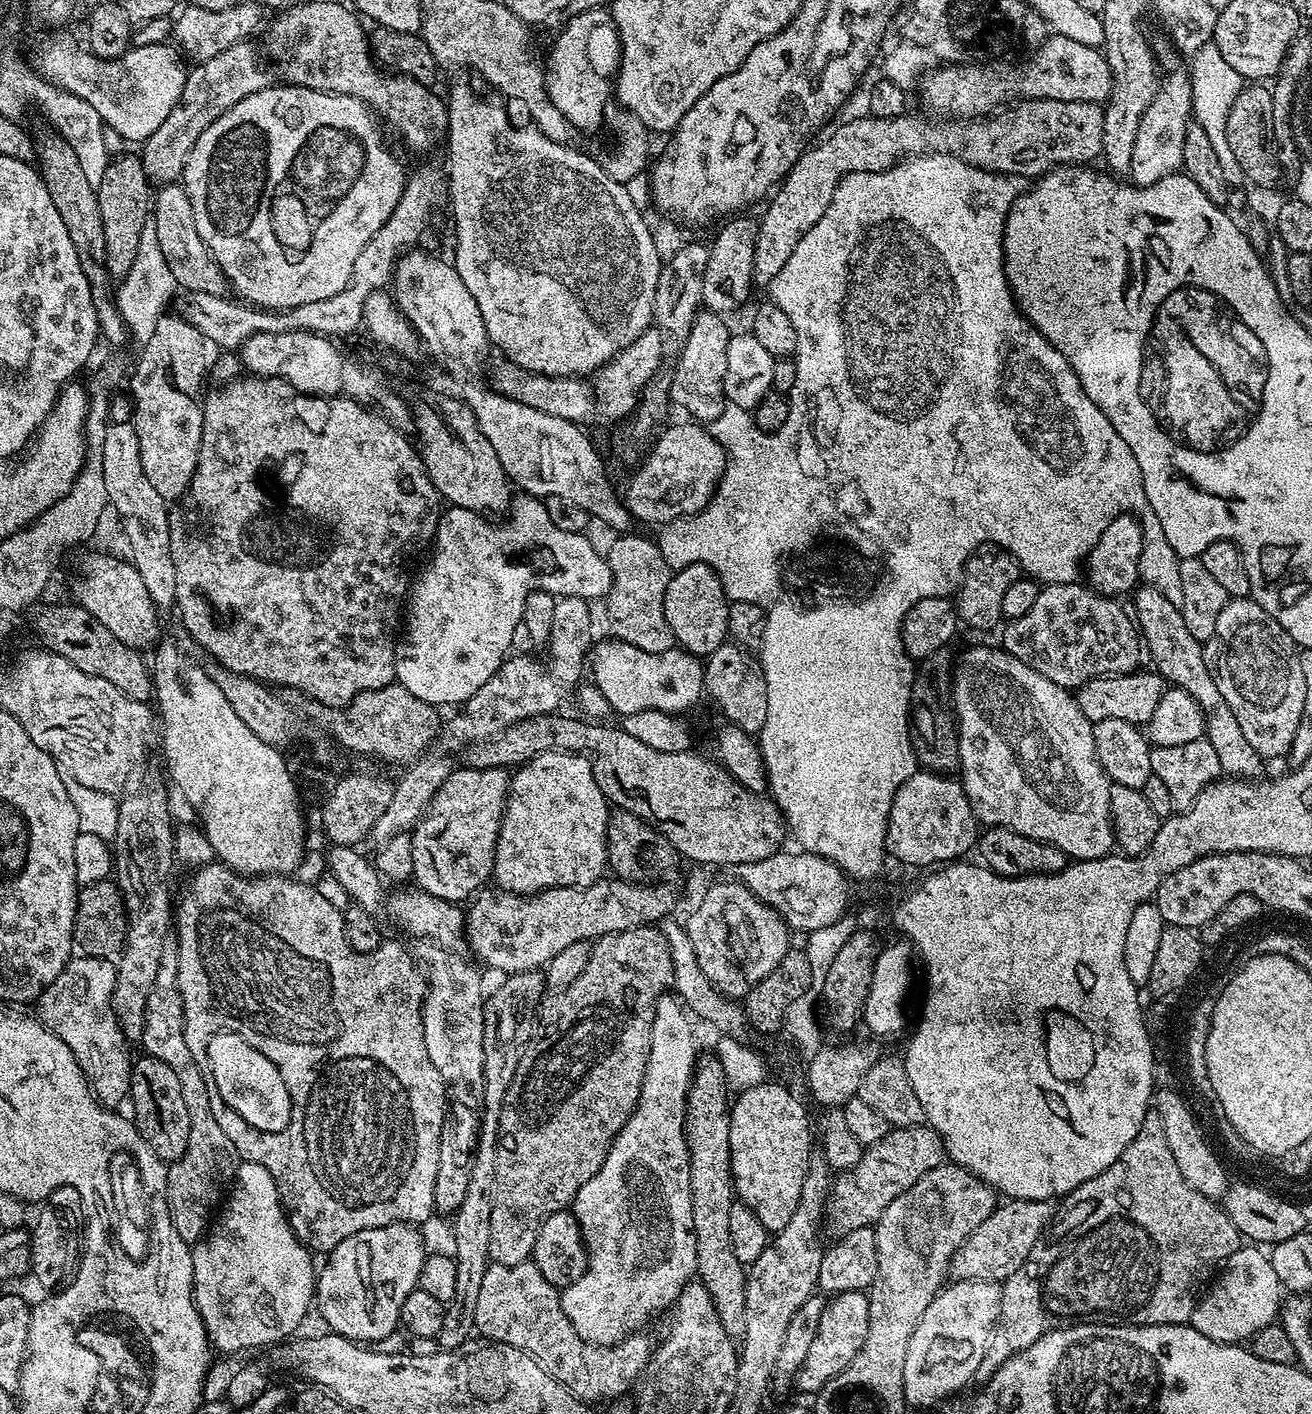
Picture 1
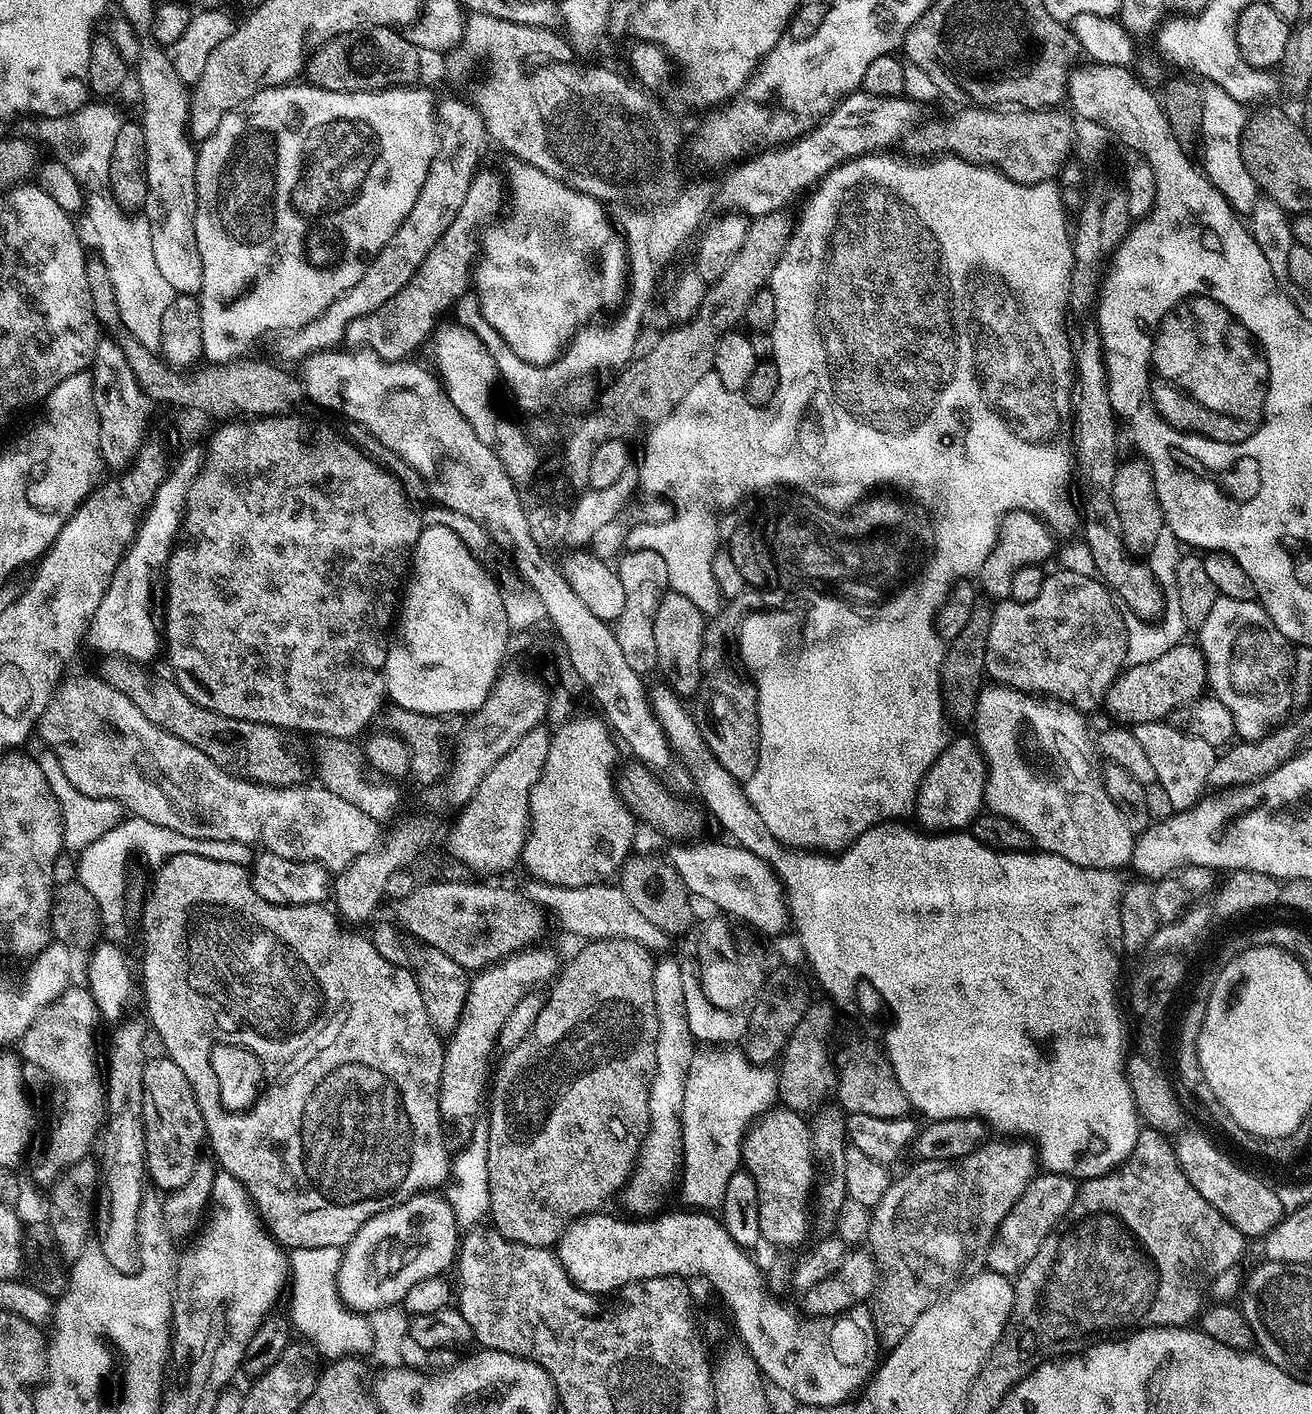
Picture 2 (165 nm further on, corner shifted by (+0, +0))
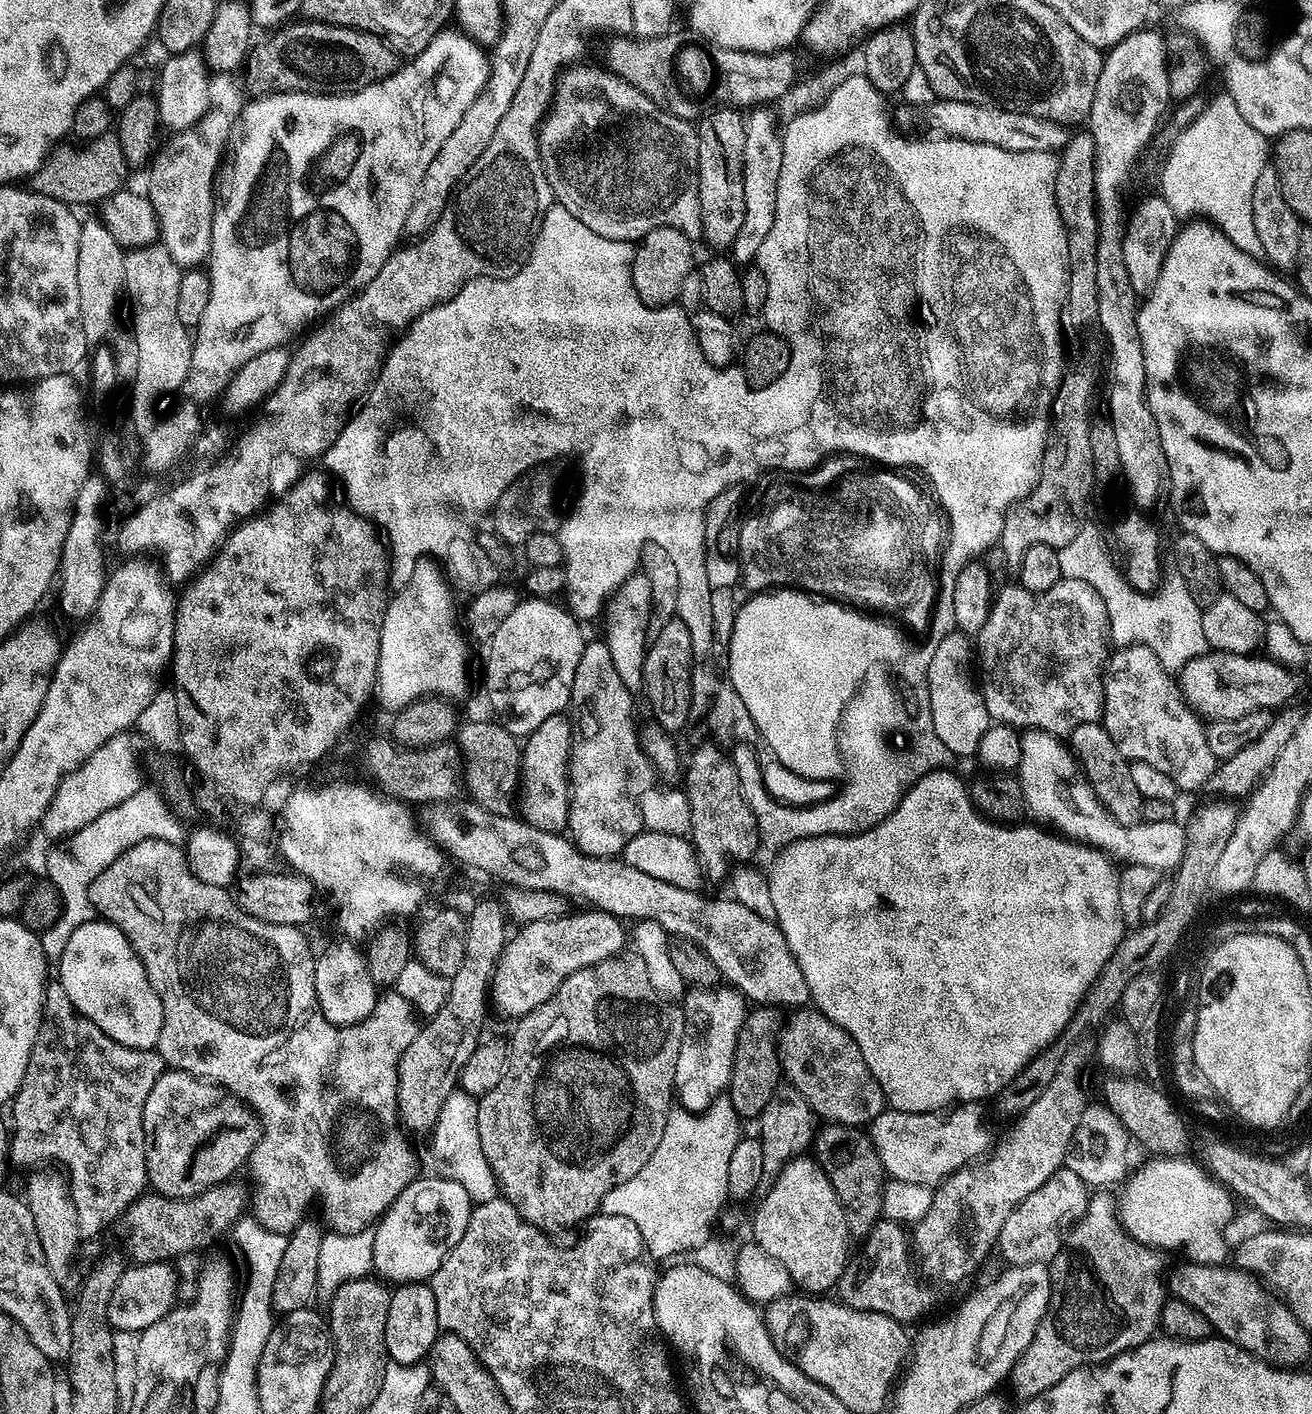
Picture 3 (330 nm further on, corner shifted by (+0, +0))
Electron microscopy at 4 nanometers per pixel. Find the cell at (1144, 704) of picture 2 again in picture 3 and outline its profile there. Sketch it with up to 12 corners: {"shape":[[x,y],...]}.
{"shape":[[1209,650],[1178,674],[1205,721],[1279,710],[1291,671],[1260,654]]}

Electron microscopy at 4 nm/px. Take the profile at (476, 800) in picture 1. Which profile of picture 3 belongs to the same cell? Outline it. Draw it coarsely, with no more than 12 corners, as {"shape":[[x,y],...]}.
{"shape":[[551,716],[522,744],[519,819],[568,826],[572,722]]}

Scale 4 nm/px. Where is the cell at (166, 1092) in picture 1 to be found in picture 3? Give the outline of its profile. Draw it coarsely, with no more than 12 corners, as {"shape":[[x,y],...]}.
{"shape":[[165,1070],[144,1107],[151,1191],[181,1200],[247,1165],[260,1119]]}

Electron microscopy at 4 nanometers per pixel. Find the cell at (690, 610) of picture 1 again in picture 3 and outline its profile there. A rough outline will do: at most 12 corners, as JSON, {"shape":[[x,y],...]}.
{"shape":[[686,622],[658,630],[644,659],[651,719],[688,724],[694,653]]}

